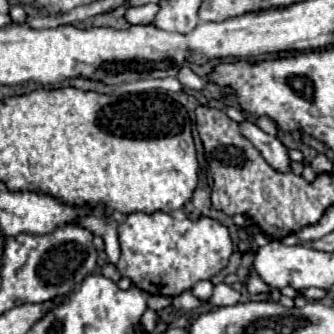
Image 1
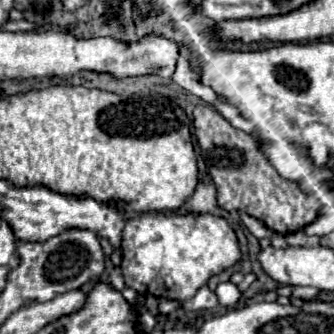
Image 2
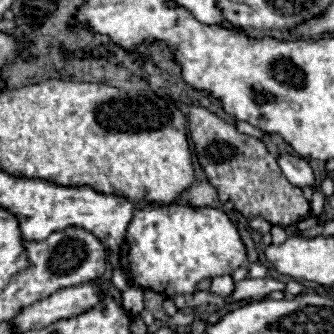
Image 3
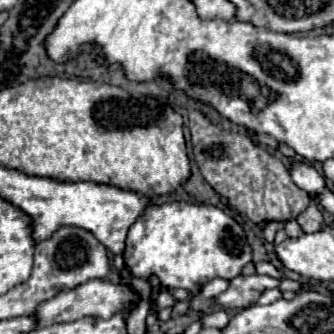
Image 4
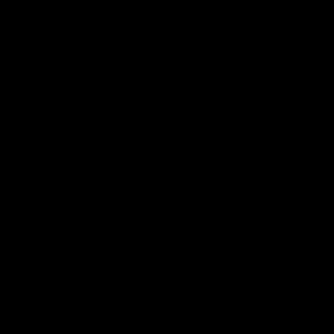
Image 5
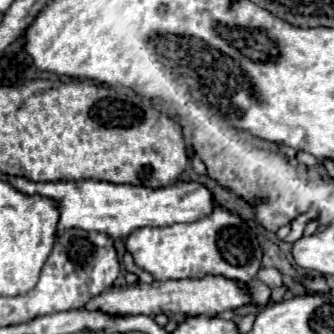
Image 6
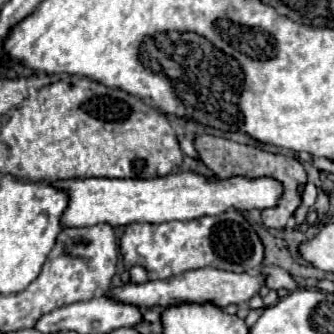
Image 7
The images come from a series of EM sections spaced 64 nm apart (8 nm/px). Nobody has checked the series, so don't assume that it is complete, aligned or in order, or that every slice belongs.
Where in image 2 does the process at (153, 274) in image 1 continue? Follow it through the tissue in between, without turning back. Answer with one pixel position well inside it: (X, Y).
(174, 255)

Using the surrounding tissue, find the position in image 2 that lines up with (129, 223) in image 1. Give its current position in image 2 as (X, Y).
(131, 226)

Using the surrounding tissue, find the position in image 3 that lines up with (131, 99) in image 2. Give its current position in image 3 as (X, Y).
(129, 96)

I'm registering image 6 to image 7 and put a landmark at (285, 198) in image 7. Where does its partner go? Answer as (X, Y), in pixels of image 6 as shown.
(290, 200)

